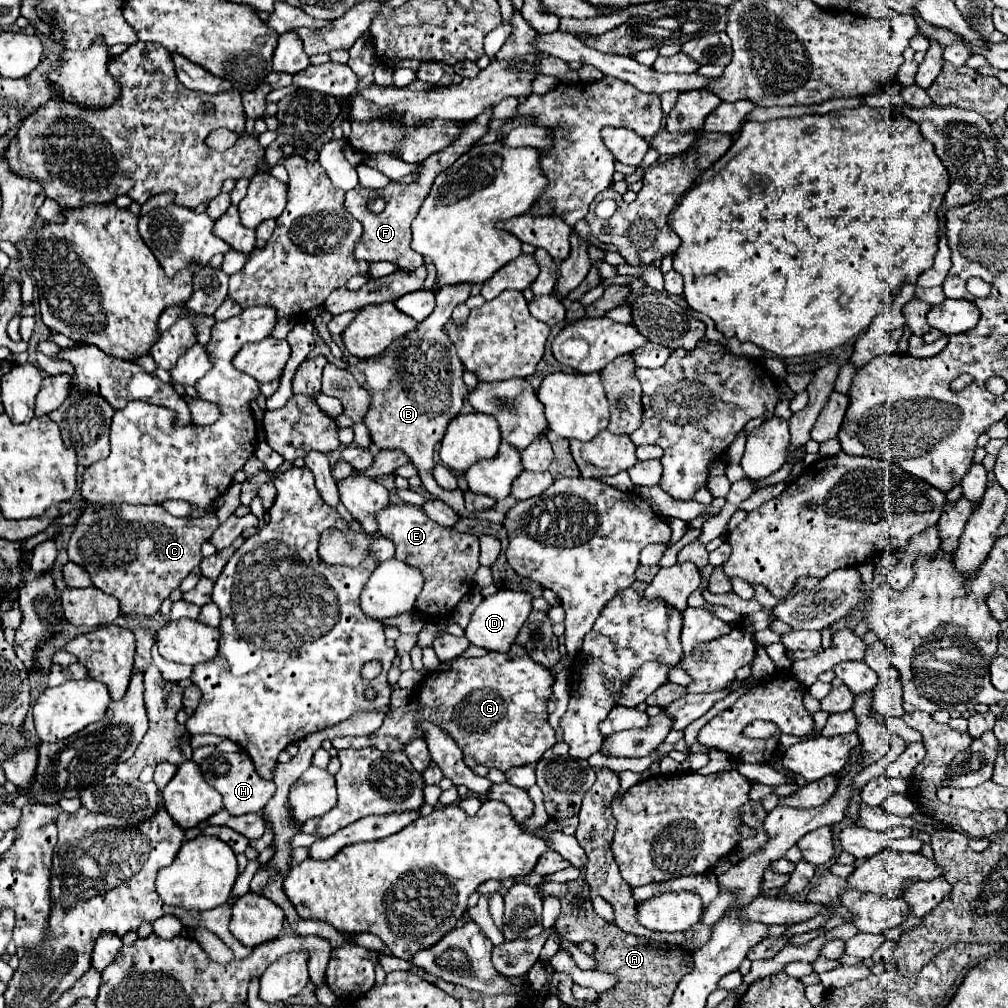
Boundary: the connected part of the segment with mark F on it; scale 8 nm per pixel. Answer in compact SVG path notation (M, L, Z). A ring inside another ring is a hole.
M493 109L491 111L483 111L483 115L477 115L475 119L467 121L465 125L461 125L461 135L459 139L455 139L455 143L451 143L451 147L439 151L439 155L431 155L427 157L425 161L419 163L415 175L417 179L413 183L399 183L399 181L391 181L389 185L385 185L383 189L365 189L361 185L353 187L351 191L345 193L345 211L351 213L361 225L363 225L363 235L359 237L359 241L355 243L355 259L361 259L361 261L389 261L389 263L395 263L399 269L403 271L413 271L417 267L423 265L423 255L415 253L411 249L411 221L415 219L423 199L427 199L429 195L429 189L435 181L435 177L445 171L447 167L451 167L459 155L463 155L467 149L471 149L481 137L487 135L489 131L489 123L491 123L491 117L493 117ZM371 199L385 199L385 209L381 213L373 213L369 211L369 201Z

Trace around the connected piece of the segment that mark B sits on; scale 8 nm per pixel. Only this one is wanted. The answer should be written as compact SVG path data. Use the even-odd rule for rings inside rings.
M463 283L463 287L437 289L435 311L425 321L421 321L415 331L391 343L391 347L387 347L387 351L373 361L373 365L379 365L379 367L391 367L391 377L385 387L373 387L371 383L367 383L365 373L361 369L361 361L359 365L347 367L347 369L353 373L357 383L361 383L361 387L371 391L371 405L365 415L365 425L371 433L373 443L381 449L399 449L399 451L403 449L409 461L417 467L425 491L441 499L443 503L447 503L457 515L501 523L505 517L503 513L497 513L495 509L491 509L491 511L473 515L465 509L463 495L459 491L443 491L431 477L431 471L437 465L433 461L435 445L443 439L447 423L459 415L463 407L463 399L469 393L467 385L463 383L463 363L455 353L455 345L443 333L443 325L451 319L453 307L469 299L471 287L473 287L471 283Z

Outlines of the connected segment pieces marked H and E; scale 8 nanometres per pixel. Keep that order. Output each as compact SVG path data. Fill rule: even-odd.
M215 751L207 759L203 759L199 767L203 771L205 781L223 795L223 807L231 815L243 815L243 813L261 811L267 805L267 801L271 799L271 795L275 793L275 783L273 781L265 781L265 779L261 779L255 773L253 761L251 761L251 757L245 751L237 751L237 753Z
M391 505L377 515L377 525L383 537L395 543L395 559L419 569L423 573L423 591L415 603L415 609L423 613L427 621L449 617L457 603L473 589L473 577L479 569L479 539L475 535L457 533L451 527L443 527L431 521L415 505Z

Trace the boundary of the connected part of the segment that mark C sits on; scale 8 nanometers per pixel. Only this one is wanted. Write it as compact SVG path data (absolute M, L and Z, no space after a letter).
M121 503L121 505L99 505L99 507L97 505L87 505L87 509L79 517L79 521L75 523L73 535L71 535L69 545L67 545L67 555L69 555L69 559L73 563L81 565L91 575L91 581L93 581L95 587L99 587L101 591L107 591L109 595L113 595L113 597L119 599L121 613L123 615L129 615L129 617L133 617L133 615L147 615L149 617L149 615L153 615L153 613L159 611L163 599L167 599L171 595L171 591L181 585L181 581L185 579L185 575L191 573L199 565L199 561L203 557L201 555L201 545L203 545L203 541L209 539L209 535L213 535L213 531L217 527L219 527L219 521L217 521L217 515L215 513L209 513L205 517L185 517L185 519L179 519L179 517L173 517L171 513L167 513L161 505L129 505L129 503Z

